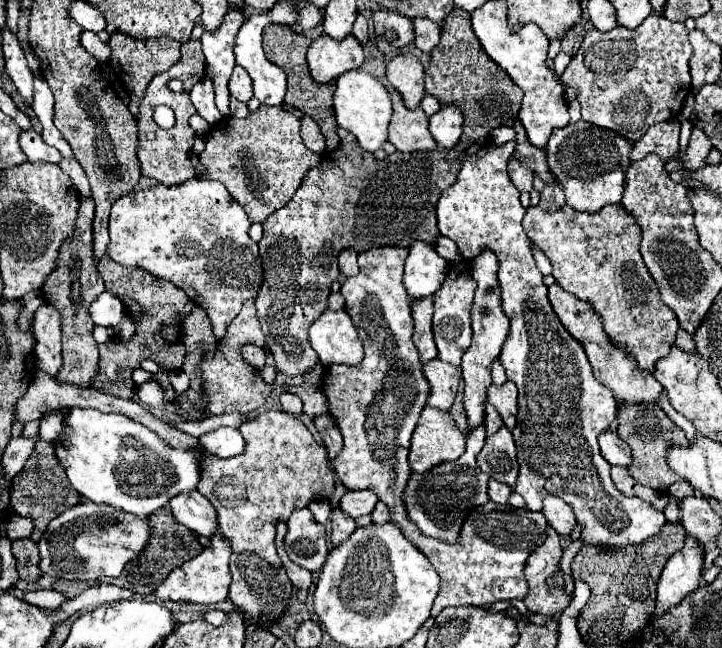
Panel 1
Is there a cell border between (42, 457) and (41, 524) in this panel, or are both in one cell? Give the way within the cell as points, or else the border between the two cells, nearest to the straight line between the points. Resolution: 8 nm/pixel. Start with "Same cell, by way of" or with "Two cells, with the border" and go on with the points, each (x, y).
Same cell, by way of (46, 491)

